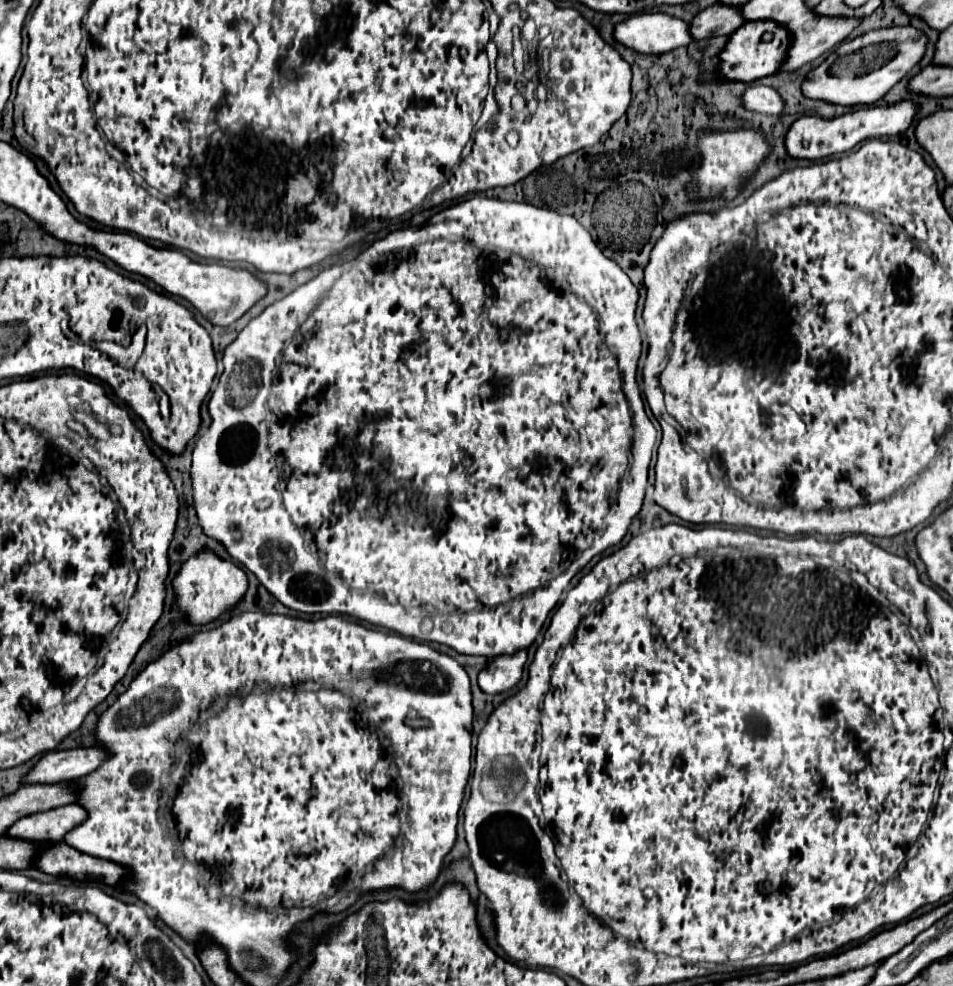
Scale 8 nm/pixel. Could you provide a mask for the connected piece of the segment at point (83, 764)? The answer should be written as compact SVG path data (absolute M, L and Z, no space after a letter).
M102 747L88 749L68 749L68 751L50 751L40 757L40 761L22 777L22 785L52 785L62 781L72 781L82 775L98 769L100 761L106 759Z

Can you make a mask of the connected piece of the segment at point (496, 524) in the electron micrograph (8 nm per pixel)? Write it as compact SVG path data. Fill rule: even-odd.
M472 197L466 201L448 207L441 212L435 214L432 219L428 219L424 225L416 227L408 227L390 233L384 238L378 239L363 250L354 261L345 262L335 265L324 270L314 277L312 281L300 285L298 289L294 289L290 295L286 295L284 299L272 303L270 307L266 307L258 317L254 317L240 333L238 337L224 349L224 373L220 375L218 387L212 393L212 399L208 403L208 411L212 417L212 423L208 427L208 431L196 441L196 447L192 451L192 487L194 487L194 505L198 505L198 521L202 531L216 539L218 543L224 545L224 549L228 551L228 555L236 561L240 561L246 569L250 569L256 579L288 609L300 611L300 613L326 613L326 615L348 615L360 621L366 621L370 625L378 625L378 627L386 627L390 631L396 631L400 635L406 637L416 637L420 641L434 641L434 643L442 643L452 647L454 651L462 653L462 655L482 655L482 657L500 657L500 655L514 655L522 649L528 649L534 639L538 637L548 613L556 607L556 603L560 601L562 591L568 587L570 579L598 553L606 551L608 547L616 545L622 541L622 537L628 531L628 525L632 521L632 517L640 511L642 507L642 499L646 493L646 485L648 485L648 465L650 465L650 457L652 457L652 439L656 439L656 429L648 418L642 393L639 391L637 382L637 367L640 358L640 349L642 349L642 337L636 321L634 321L634 311L636 311L638 302L638 287L630 281L630 277L614 263L610 261L594 243L594 239L590 237L590 233L570 215L560 215L556 211L550 209L540 209L528 203L516 203L516 201L500 201L500 199L486 199L486 197ZM453 234L461 236L466 241L446 241L446 235ZM486 249L494 249L494 253L498 253L498 257L508 257L508 261L494 261L494 253L486 253ZM266 417L268 417L268 431L272 433L272 425L276 423L280 427L280 431L273 435L268 433L268 445L266 445Z

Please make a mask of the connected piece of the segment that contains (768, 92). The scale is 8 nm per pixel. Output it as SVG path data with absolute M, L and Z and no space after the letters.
M750 85L742 95L742 107L754 113L778 115L782 111L782 101L778 101L778 93L764 85Z

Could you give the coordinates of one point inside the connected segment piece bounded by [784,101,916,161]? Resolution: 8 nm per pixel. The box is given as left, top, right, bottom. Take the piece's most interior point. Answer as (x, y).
(813, 138)

